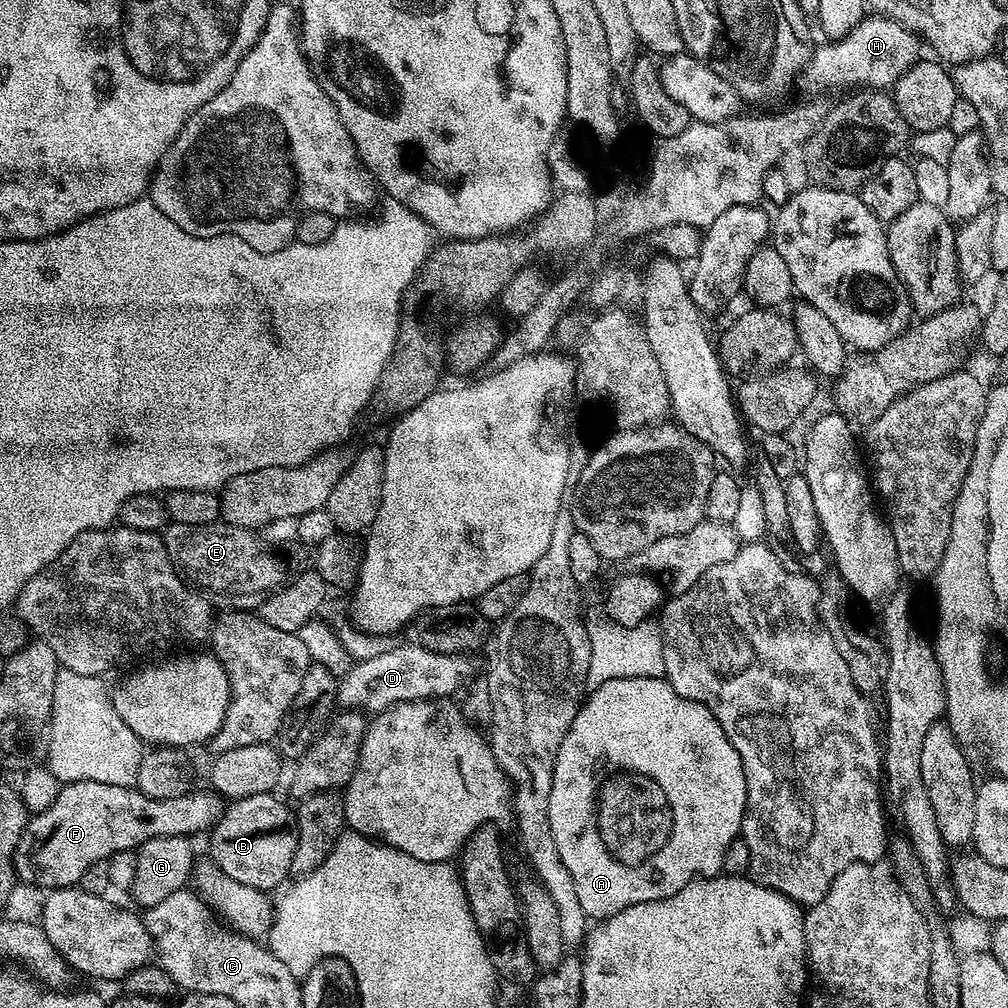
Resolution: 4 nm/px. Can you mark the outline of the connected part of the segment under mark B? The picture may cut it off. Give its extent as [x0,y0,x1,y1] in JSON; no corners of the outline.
[210,793,297,892]

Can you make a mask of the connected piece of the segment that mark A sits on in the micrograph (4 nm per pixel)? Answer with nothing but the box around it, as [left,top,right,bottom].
[550,678,746,918]

